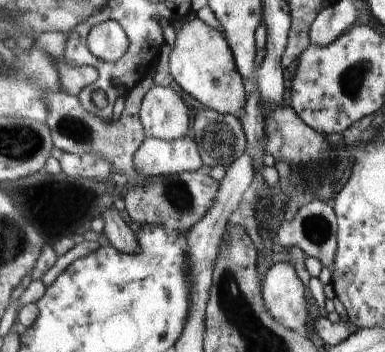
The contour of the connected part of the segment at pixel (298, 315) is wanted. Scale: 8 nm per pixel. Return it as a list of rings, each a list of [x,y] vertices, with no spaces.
[[[286,259],[273,263],[262,278],[264,305],[282,327],[308,335],[306,287]]]

